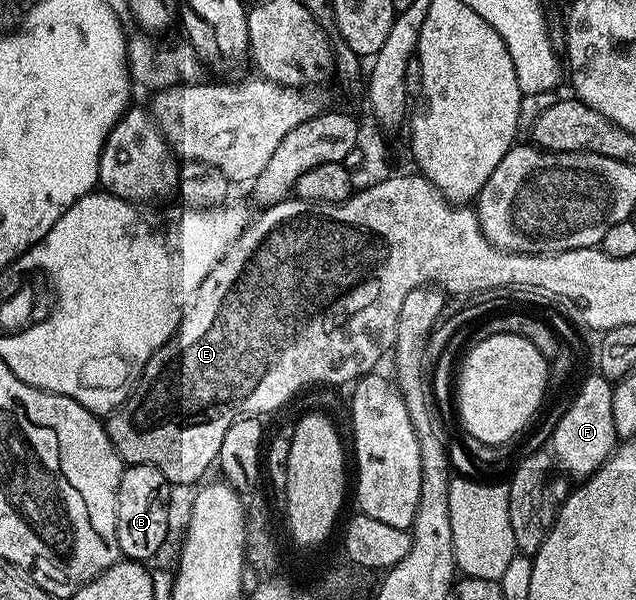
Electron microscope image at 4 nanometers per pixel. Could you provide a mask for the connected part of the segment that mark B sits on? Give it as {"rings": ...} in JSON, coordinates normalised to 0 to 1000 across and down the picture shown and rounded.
{"rings":[[[203,775],[186,812],[186,912],[200,933],[233,938],[264,895],[264,802],[234,775]]]}

